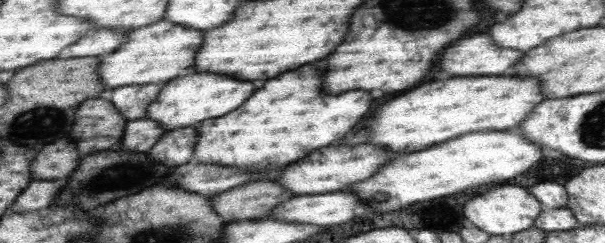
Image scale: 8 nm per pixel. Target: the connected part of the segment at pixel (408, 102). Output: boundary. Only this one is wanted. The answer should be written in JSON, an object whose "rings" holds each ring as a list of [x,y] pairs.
{"rings":[[[454,77],[432,81],[376,107],[370,115],[370,125],[366,127],[370,133],[368,143],[400,153],[420,151],[464,133],[512,129],[518,127],[542,99],[538,83],[522,77]]]}

